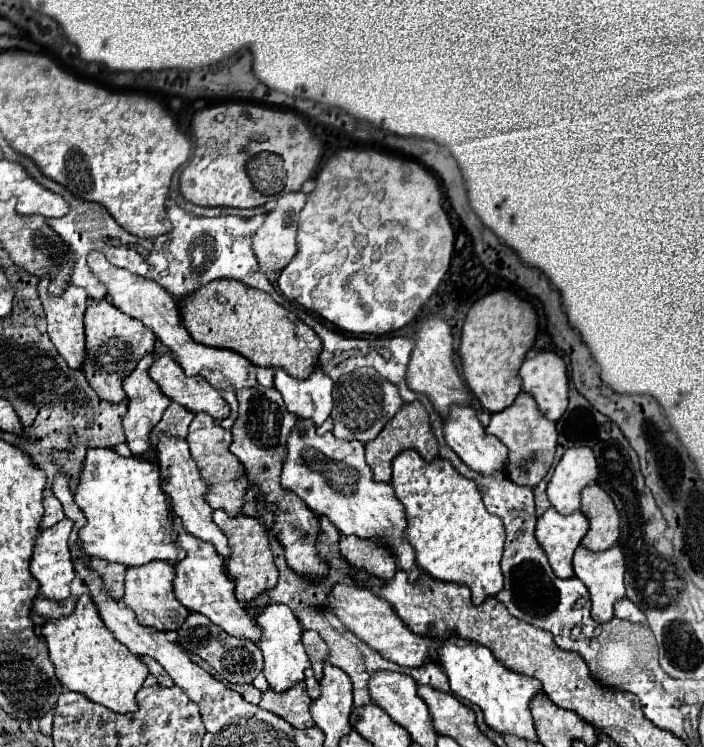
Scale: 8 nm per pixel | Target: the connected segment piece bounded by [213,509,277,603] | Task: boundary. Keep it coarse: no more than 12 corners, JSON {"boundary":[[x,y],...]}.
{"boundary":[[213,511],[229,539],[225,573],[237,601],[275,587],[265,527]]}

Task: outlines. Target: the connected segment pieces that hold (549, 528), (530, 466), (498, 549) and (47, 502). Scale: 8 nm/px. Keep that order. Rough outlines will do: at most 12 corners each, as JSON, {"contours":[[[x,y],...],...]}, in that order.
{"contours":[[[549,507],[537,541],[557,577],[573,577],[573,553],[589,529],[581,511]],[[525,391],[487,433],[509,447],[505,475],[535,487],[553,465],[557,427]],[[415,449],[393,459],[415,561],[467,585],[503,589],[503,523],[475,481]],[[55,495],[43,499],[41,531],[59,523],[65,515]]]}

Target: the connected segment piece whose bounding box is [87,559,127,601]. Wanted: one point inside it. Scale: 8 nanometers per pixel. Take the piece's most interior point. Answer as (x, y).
(111, 574)

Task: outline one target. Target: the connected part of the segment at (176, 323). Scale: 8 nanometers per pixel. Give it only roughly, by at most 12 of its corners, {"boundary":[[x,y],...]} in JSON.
{"boundary":[[87,255],[119,311],[143,321],[185,375],[215,389],[257,385],[257,367],[201,345],[181,325],[175,297],[153,279]]}

